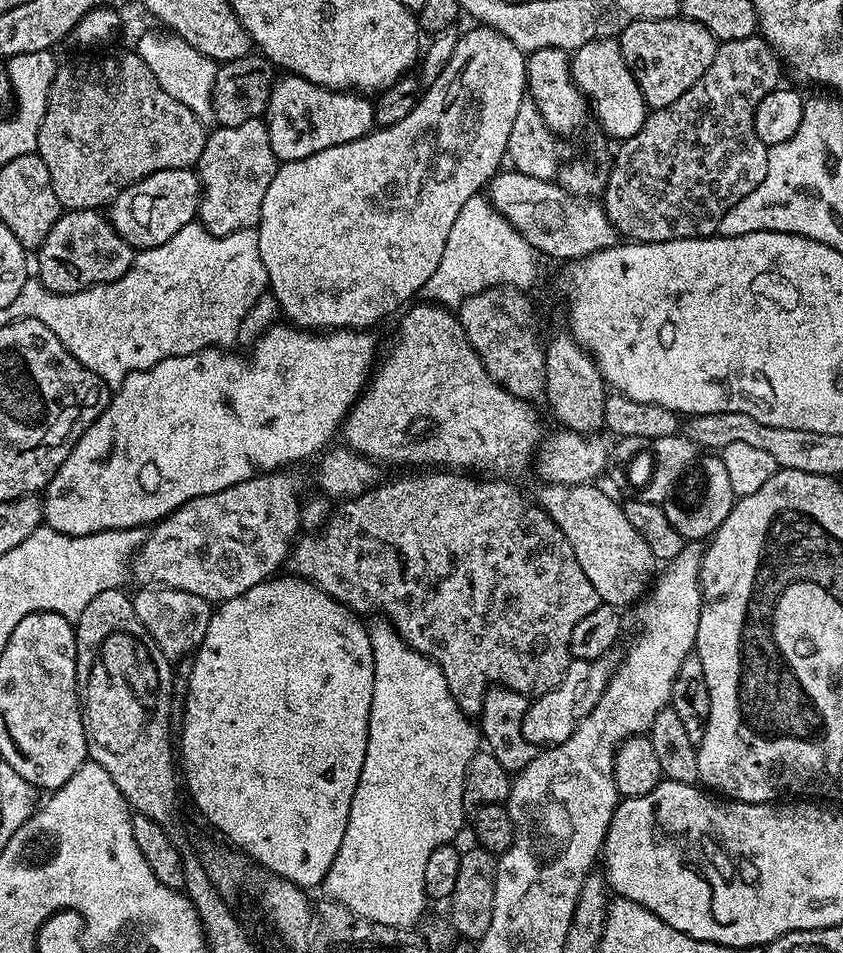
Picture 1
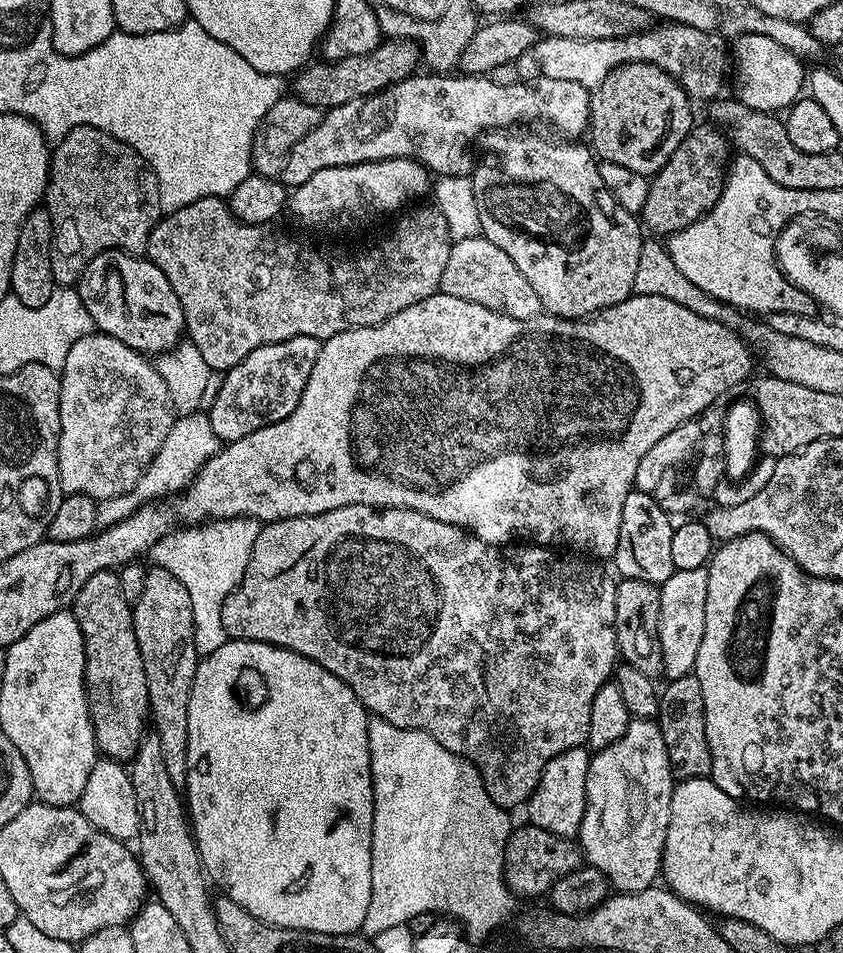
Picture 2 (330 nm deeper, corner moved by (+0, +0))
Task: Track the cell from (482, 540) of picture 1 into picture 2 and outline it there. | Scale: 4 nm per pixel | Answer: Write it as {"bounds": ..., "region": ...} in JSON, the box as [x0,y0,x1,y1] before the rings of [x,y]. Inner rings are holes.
{"bounds":[222,504,618,810],"region":[[[361,504],[342,506],[313,516],[274,520],[265,523],[256,534],[251,541],[253,552],[247,555],[249,564],[245,566],[245,576],[222,603],[222,623],[229,640],[266,642],[289,648],[318,662],[330,670],[330,674],[342,678],[372,716],[380,716],[399,728],[429,732],[446,746],[446,750],[469,760],[478,770],[486,794],[490,794],[496,805],[505,810],[513,810],[519,804],[520,807],[527,805],[548,761],[566,750],[581,747],[587,741],[594,694],[598,694],[603,684],[609,683],[618,664],[617,581],[611,580],[596,565],[599,563],[576,554],[559,556],[556,553],[559,551],[531,542],[516,542],[511,546],[487,544],[458,526],[438,522],[438,518],[430,518],[409,508],[371,508]]]}

